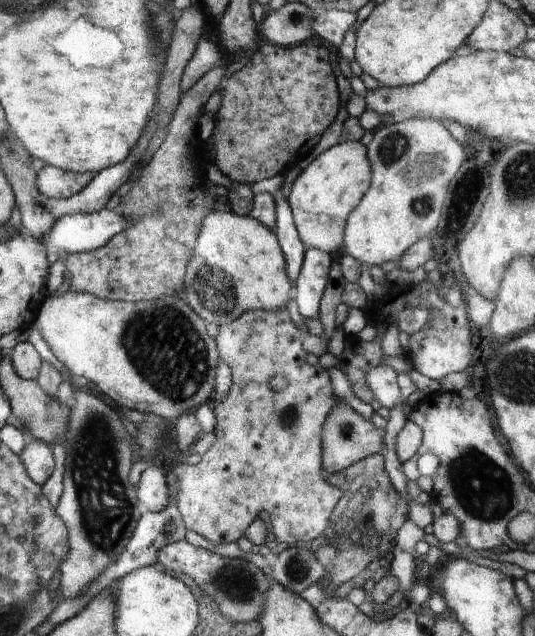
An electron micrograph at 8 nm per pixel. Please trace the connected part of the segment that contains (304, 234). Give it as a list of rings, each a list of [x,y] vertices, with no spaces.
[[[343,141],[310,159],[296,177],[289,198],[295,227],[306,248],[332,253],[343,244],[350,212],[363,199],[372,176],[367,147],[359,141]]]

